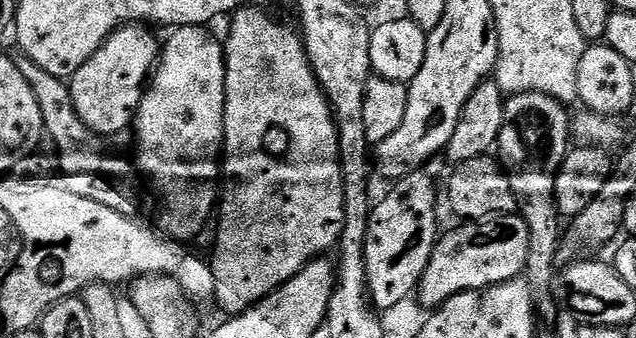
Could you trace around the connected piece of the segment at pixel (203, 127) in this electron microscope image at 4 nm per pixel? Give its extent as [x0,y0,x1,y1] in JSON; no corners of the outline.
[133,26,227,244]

